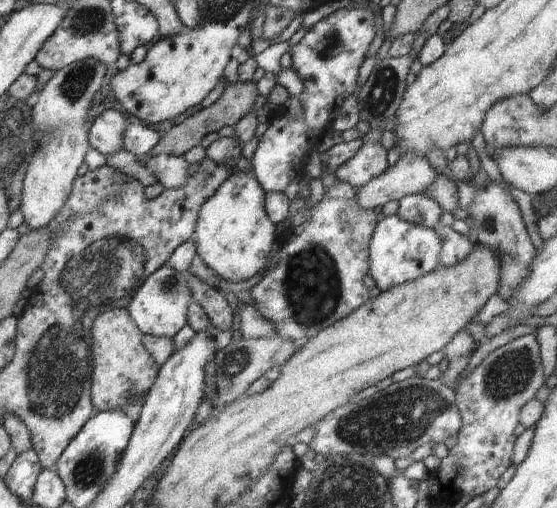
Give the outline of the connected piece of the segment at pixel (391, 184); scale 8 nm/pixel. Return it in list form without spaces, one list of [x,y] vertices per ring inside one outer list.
[[[401,154],[394,166],[359,189],[355,196],[363,208],[376,210],[387,202],[401,200],[408,195],[422,194],[439,178],[429,160],[417,154]]]

